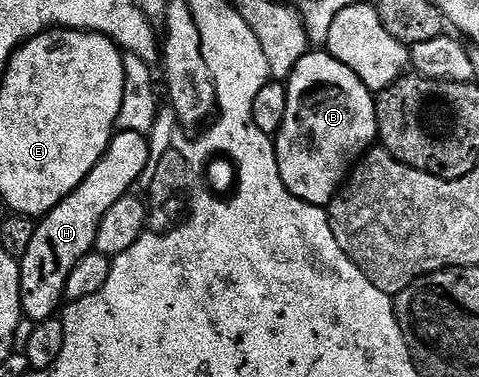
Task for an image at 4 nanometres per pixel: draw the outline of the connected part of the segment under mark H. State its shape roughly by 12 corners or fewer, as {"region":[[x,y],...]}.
{"region":[[118,131],[103,158],[40,217],[21,266],[30,321],[62,307],[99,224],[130,195],[149,137]]}

